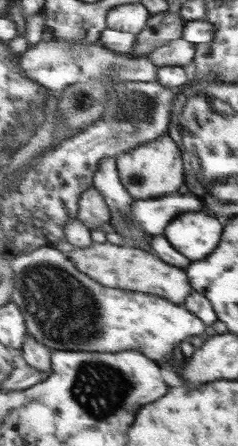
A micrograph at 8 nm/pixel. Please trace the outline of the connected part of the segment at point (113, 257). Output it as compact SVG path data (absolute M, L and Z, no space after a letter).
M94 242L90 247L74 246L68 255L80 271L90 275L92 279L98 279L98 283L102 283L106 287L152 293L152 295L166 297L178 305L182 305L186 301L186 297L194 290L184 269L172 267L166 261L162 261L158 255L152 255L142 248L114 245L109 242Z

